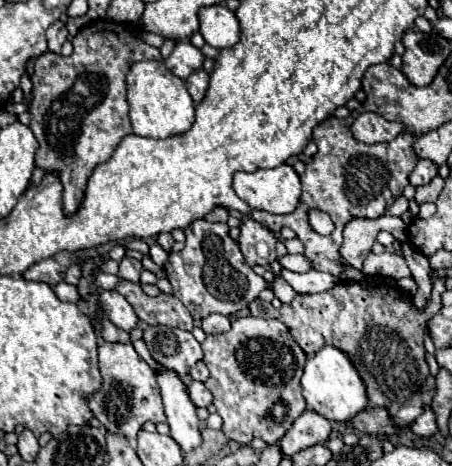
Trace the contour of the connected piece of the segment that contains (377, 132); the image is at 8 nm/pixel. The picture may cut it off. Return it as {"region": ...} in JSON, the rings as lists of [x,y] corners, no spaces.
{"region":[[[364,112],[354,120],[352,134],[354,134],[354,138],[358,138],[360,142],[366,142],[366,144],[388,142],[388,124],[400,124],[400,122],[390,122],[390,120],[382,118],[380,114]]]}

